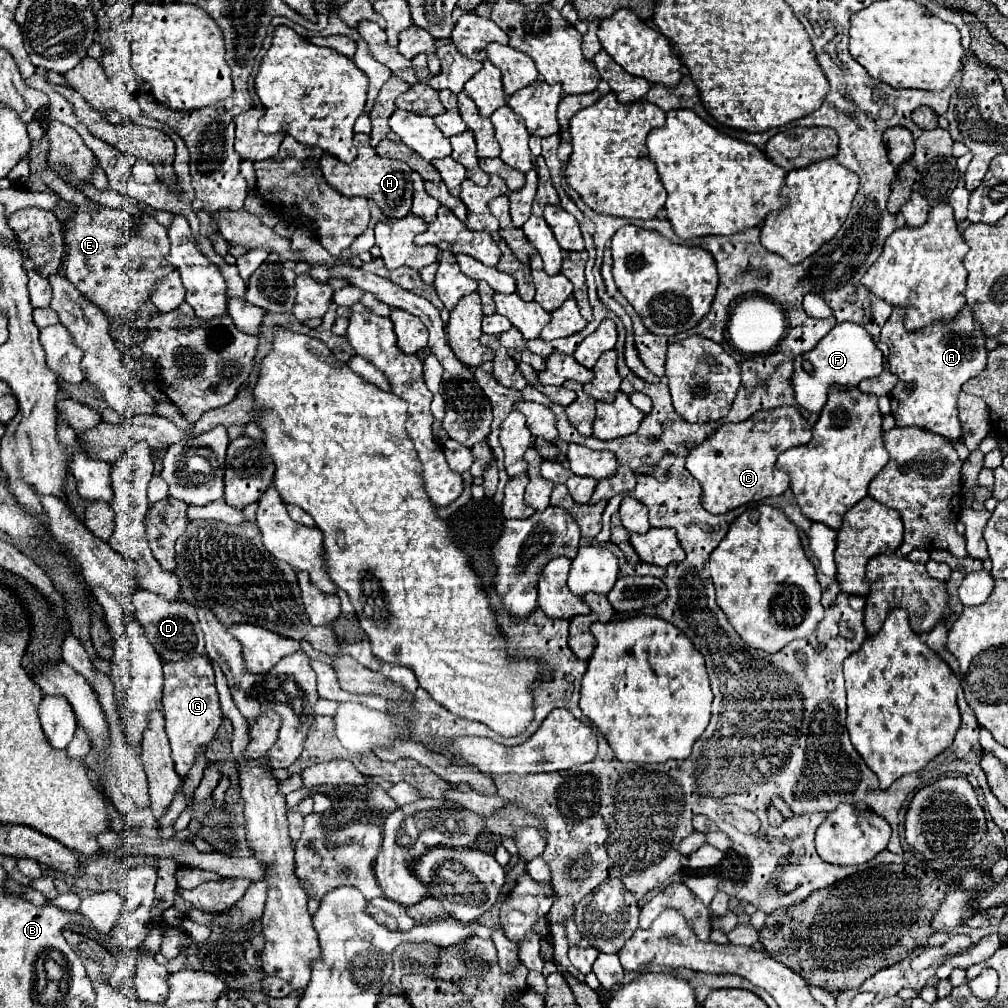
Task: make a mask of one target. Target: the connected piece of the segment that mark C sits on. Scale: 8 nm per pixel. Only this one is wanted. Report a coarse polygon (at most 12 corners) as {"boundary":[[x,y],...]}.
{"boundary":[[796,407],[722,423],[686,455],[710,513],[782,495]]}

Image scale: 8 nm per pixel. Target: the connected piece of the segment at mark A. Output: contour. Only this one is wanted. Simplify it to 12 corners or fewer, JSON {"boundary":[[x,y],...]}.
{"boundary":[[970,307],[906,331],[892,311],[898,427],[960,437],[956,397],[986,363]]}

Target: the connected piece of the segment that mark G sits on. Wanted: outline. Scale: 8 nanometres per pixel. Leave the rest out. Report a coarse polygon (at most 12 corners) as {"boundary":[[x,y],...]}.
{"boundary":[[208,657],[164,663],[164,717],[184,779],[222,723]]}

